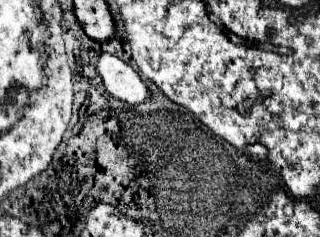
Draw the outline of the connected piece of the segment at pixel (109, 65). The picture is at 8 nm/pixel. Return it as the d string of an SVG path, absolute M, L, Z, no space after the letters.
M101 53L95 69L101 75L105 91L111 97L125 101L125 103L131 103L131 105L143 103L149 97L147 85L143 83L141 75L137 71L133 71L119 57L109 55L109 53Z

